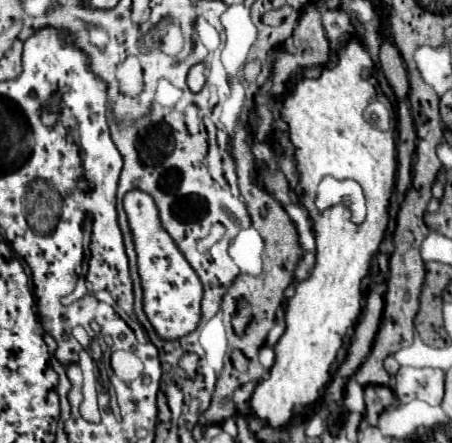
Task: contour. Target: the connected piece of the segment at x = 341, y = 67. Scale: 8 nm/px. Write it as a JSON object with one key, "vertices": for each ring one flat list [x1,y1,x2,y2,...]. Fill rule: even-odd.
{"vertices":[[351,19,351,25,353,31,349,39,335,51,337,65,323,67,319,77,293,83,283,95,281,105,281,119,289,125,289,139,295,147,297,171,301,175,297,191,305,193,301,205,313,221,317,255,309,277,299,283,295,295,287,299,287,329,275,345,275,363,269,371,269,379,257,383,249,401,253,413,267,419,271,427,289,425,319,401,321,391,329,381,331,365,343,345,343,335,355,325,361,313,359,285,371,269,371,257,377,253,389,221,387,207,397,171,395,127,379,131,373,121,365,117,365,109,373,99,385,101,385,107,393,105,377,85,375,65,365,35,359,31,355,19],[327,175,333,175,335,179,353,179,363,187,367,219,361,227,355,227,349,219,339,219,339,211,335,209,323,215,317,211,317,185]]}

